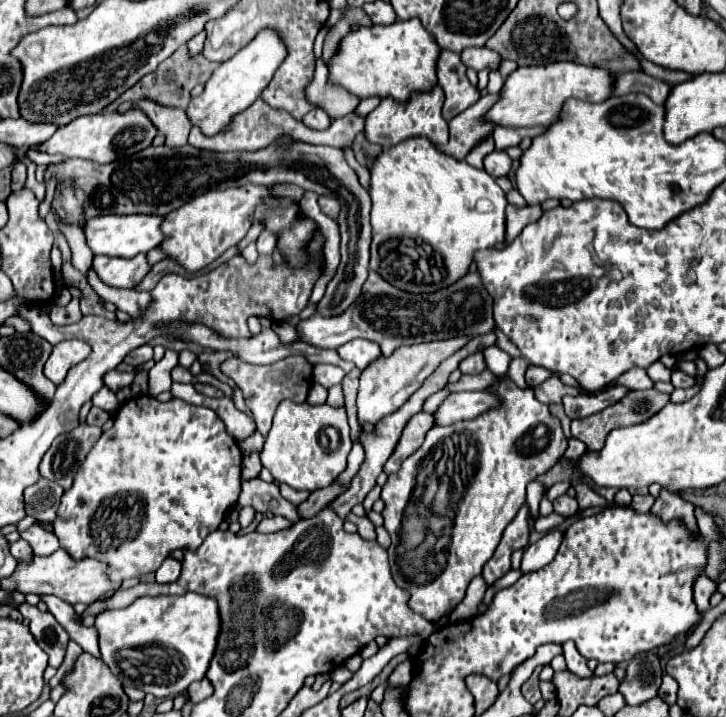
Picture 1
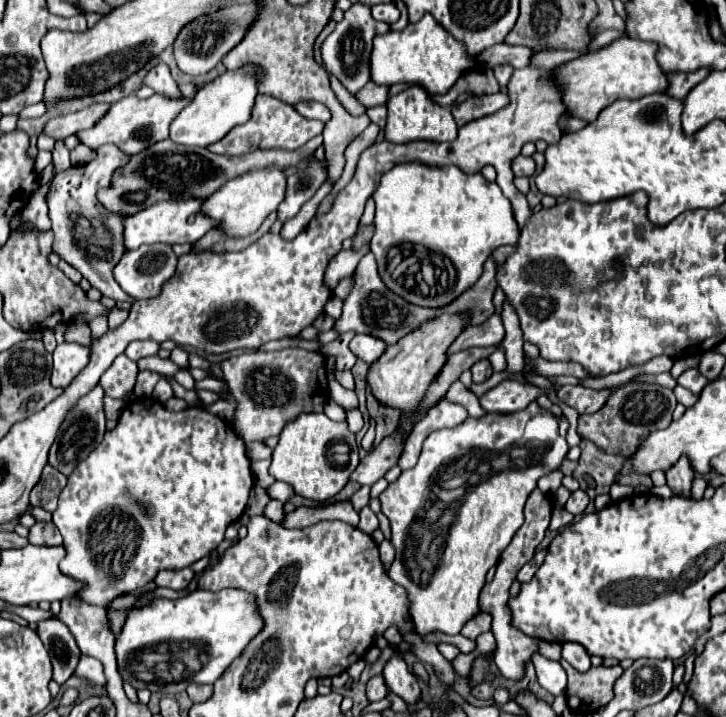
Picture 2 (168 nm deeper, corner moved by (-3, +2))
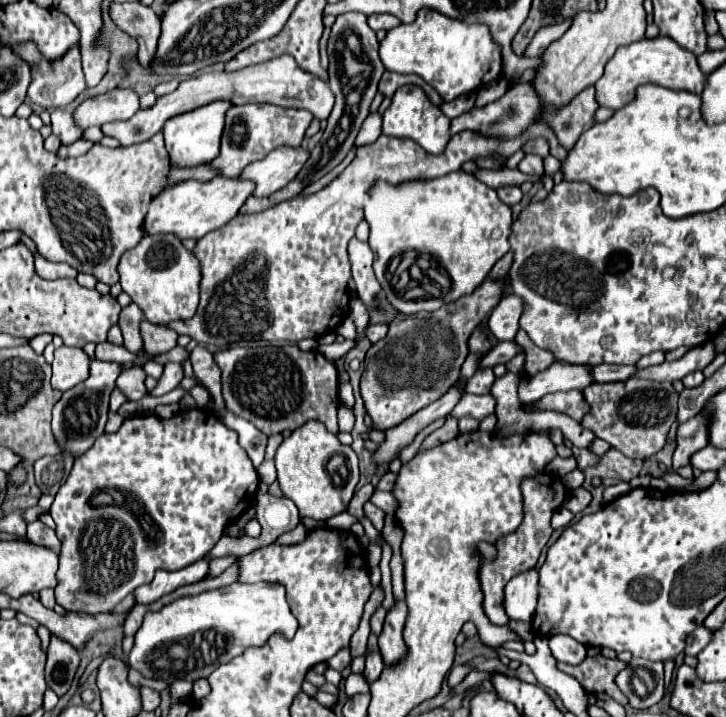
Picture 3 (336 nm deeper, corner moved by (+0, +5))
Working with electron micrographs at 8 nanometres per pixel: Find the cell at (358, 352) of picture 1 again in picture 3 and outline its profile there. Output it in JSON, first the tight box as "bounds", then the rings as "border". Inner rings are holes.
{"bounds":[367,323,387,343],"border":[[[375,323],[367,329],[367,337],[371,339],[371,343],[377,343],[379,339],[383,339],[387,335],[387,323]]]}

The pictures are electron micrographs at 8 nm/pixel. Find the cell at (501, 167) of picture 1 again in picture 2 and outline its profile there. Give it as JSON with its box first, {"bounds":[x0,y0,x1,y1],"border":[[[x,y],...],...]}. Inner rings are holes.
{"bounds":[512,156,534,176],"border":[[[516,156],[512,160],[512,172],[514,176],[532,176],[534,174],[534,160],[532,158],[526,158],[526,156]]]}

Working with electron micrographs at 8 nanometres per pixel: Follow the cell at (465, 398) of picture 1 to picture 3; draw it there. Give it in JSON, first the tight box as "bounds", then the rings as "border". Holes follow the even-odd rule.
{"bounds":[519,361,593,405],"border":[[[555,361],[545,371],[537,373],[531,379],[521,379],[519,383],[519,399],[523,405],[535,403],[539,397],[557,391],[583,391],[593,383],[591,365],[569,365]]]}

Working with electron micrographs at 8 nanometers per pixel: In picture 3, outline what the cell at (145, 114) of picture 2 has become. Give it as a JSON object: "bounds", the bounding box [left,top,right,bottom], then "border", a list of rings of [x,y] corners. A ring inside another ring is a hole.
{"bounds":[101,55,335,145],"border":[[[283,55],[259,65],[251,65],[233,73],[205,73],[199,77],[191,77],[187,81],[181,81],[179,87],[165,95],[159,97],[157,103],[151,109],[141,109],[135,113],[131,119],[125,121],[111,121],[105,123],[101,129],[105,135],[115,137],[121,141],[121,145],[133,145],[151,139],[155,133],[159,133],[165,125],[175,115],[193,111],[197,107],[209,105],[213,101],[229,101],[231,105],[245,105],[245,103],[271,103],[279,107],[293,107],[293,109],[307,109],[311,111],[317,119],[327,119],[333,105],[335,105],[335,95],[329,89],[329,83],[303,71],[291,55]]]}

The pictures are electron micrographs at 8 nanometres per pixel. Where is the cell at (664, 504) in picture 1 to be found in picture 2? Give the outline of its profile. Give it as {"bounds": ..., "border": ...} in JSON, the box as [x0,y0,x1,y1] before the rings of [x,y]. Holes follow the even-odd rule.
{"bounds":[666,460,694,498],"border":[[[678,460],[678,464],[674,464],[670,472],[666,472],[666,482],[670,490],[674,492],[674,496],[680,496],[680,498],[692,496],[690,492],[692,480],[694,480],[694,472],[690,472],[690,464],[686,464],[686,460]]]}

